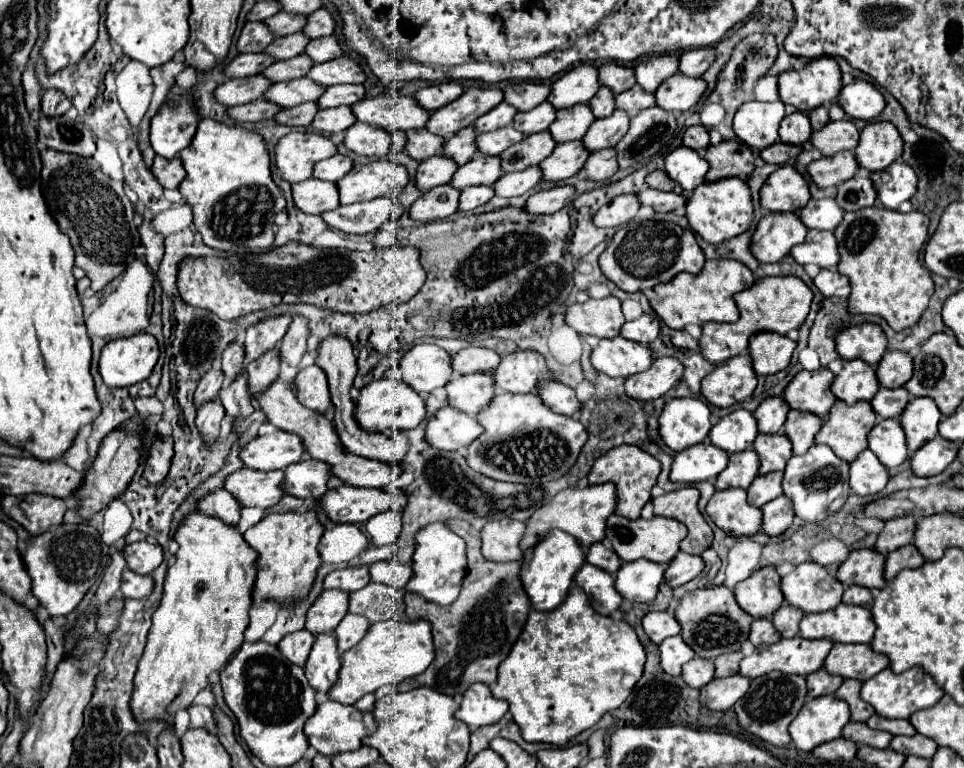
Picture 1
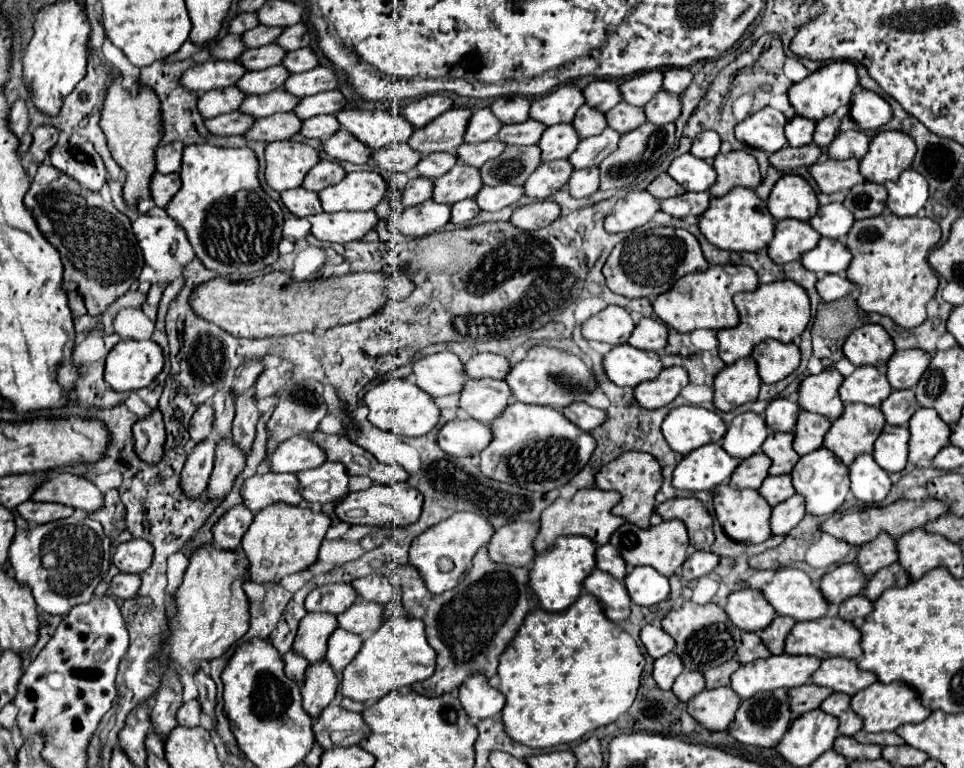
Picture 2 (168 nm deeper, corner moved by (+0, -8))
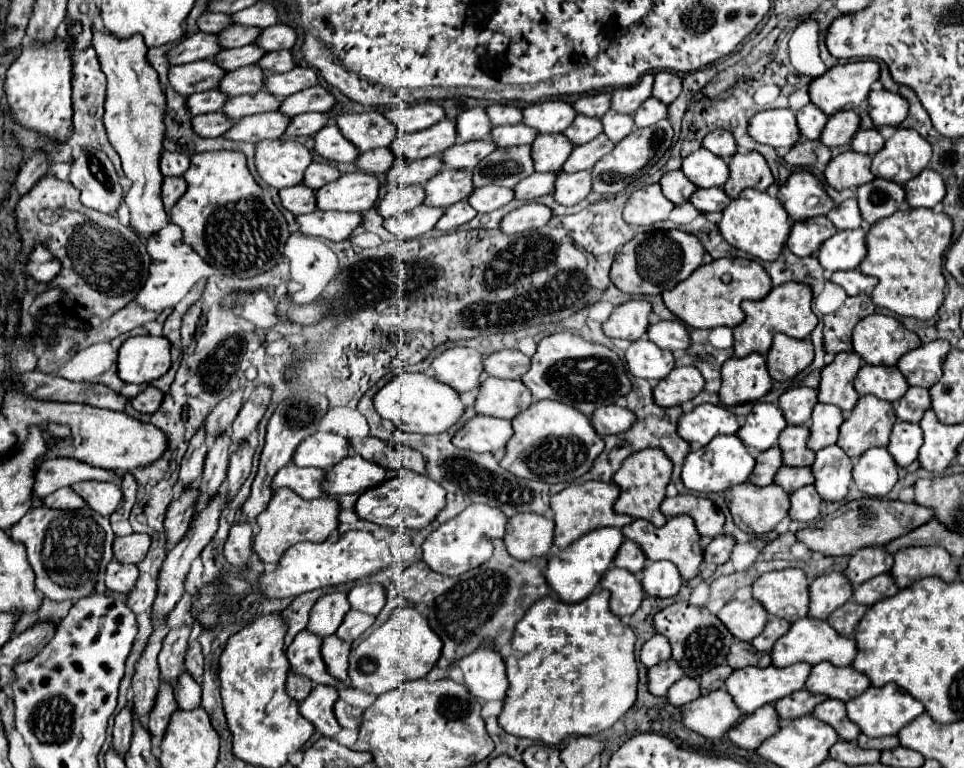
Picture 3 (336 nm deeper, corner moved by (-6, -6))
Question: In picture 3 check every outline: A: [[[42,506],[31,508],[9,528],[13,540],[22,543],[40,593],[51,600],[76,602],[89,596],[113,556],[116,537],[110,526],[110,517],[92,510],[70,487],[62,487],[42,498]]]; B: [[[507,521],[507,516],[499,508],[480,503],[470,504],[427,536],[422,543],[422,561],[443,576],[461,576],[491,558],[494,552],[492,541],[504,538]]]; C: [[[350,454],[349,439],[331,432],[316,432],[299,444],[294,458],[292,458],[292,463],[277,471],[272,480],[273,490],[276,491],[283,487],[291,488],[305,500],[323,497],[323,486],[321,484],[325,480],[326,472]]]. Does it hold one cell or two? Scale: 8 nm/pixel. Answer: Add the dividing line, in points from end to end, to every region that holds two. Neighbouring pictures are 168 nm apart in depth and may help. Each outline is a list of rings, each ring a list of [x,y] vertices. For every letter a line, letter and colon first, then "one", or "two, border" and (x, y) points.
A: two, border (43, 505), (60, 509), (77, 509), (85, 505)
B: one
C: two, border (292, 463), (299, 466), (319, 467), (326, 471)

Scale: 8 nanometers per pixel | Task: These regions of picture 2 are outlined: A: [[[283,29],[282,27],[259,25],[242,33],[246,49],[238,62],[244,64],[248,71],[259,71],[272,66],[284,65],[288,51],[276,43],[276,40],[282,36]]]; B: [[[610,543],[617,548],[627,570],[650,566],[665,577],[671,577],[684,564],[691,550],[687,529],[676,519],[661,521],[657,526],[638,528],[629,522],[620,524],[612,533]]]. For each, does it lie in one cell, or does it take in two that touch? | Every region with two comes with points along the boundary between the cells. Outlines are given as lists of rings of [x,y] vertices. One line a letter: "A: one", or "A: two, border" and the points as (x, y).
A: two, border (275, 43), (267, 43), (259, 47), (246, 49)
B: one

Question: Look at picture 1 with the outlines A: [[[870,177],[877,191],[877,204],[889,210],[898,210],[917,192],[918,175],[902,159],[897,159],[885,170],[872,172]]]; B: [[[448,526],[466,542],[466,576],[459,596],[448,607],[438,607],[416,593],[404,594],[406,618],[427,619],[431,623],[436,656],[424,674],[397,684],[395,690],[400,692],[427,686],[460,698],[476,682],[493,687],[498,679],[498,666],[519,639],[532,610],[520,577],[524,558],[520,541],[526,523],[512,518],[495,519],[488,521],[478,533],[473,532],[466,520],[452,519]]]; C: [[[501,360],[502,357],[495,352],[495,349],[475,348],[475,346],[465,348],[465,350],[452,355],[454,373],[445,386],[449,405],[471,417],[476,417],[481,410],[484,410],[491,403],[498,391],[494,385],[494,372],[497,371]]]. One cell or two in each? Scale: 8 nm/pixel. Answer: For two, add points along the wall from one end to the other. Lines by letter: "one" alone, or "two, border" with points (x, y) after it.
A: one
B: two, border (478, 533), (481, 541), (481, 552), (488, 559), (494, 561), (521, 561)
C: two, border (454, 373), (486, 372), (493, 375)

